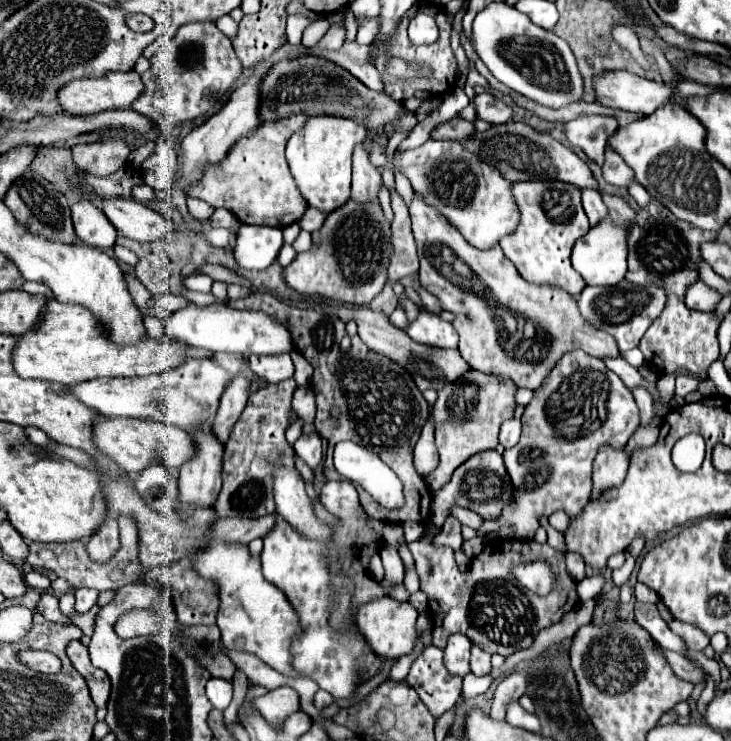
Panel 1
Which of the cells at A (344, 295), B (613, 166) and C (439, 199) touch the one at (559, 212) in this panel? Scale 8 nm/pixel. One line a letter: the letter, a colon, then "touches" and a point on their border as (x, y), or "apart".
A: apart
B: apart
C: touches (519, 212)

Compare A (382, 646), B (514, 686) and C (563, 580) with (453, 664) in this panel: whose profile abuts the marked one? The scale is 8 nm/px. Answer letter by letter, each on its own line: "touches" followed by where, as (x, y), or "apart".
A: apart
B: apart
C: touches (458, 632)

